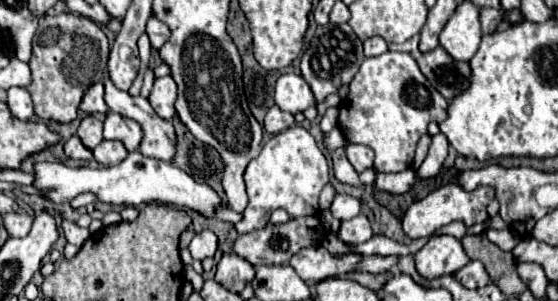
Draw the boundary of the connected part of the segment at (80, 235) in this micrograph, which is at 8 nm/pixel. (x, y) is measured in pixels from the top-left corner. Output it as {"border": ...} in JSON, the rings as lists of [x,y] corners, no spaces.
{"border":[[[64,218],[62,228],[64,228],[64,234],[66,234],[66,240],[68,240],[70,244],[78,246],[78,248],[80,248],[80,246],[88,240],[88,236],[90,236],[90,230],[78,228],[78,226],[76,226],[72,220],[68,220],[68,218]]]}

